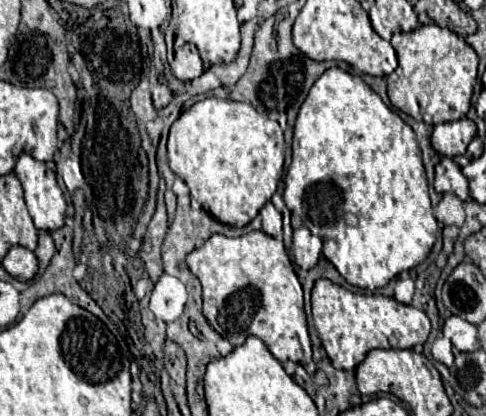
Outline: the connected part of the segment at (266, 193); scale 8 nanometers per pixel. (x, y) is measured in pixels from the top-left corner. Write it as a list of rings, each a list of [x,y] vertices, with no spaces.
[[[207,97],[185,109],[167,140],[171,171],[191,189],[201,207],[231,227],[243,227],[271,199],[283,175],[285,141],[277,121],[257,113],[249,103]]]

